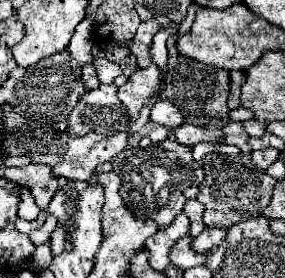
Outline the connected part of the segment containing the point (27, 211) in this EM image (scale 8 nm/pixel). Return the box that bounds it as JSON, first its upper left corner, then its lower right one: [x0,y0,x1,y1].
[17,185,39,221]

